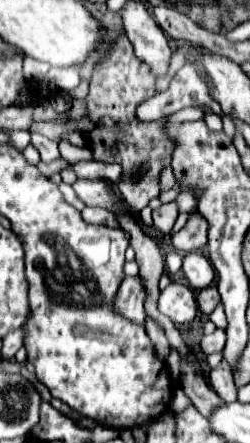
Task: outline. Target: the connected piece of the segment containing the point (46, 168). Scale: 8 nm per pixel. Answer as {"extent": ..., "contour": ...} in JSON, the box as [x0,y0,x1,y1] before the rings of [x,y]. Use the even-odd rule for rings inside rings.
{"extent":[37,157,67,177],"contour":[[[61,157],[61,159],[51,161],[51,163],[43,163],[43,161],[41,161],[37,167],[39,167],[39,171],[41,171],[45,177],[51,177],[53,173],[59,173],[59,169],[63,169],[65,163],[67,163],[67,161]]]}

